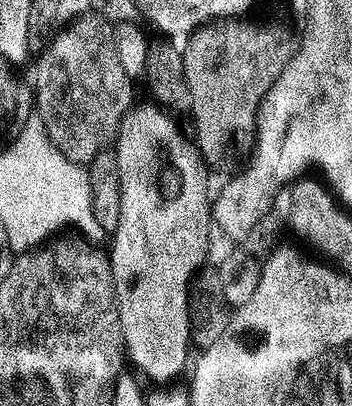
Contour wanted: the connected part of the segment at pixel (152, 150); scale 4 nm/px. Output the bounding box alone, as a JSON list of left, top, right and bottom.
[110,104,214,377]

